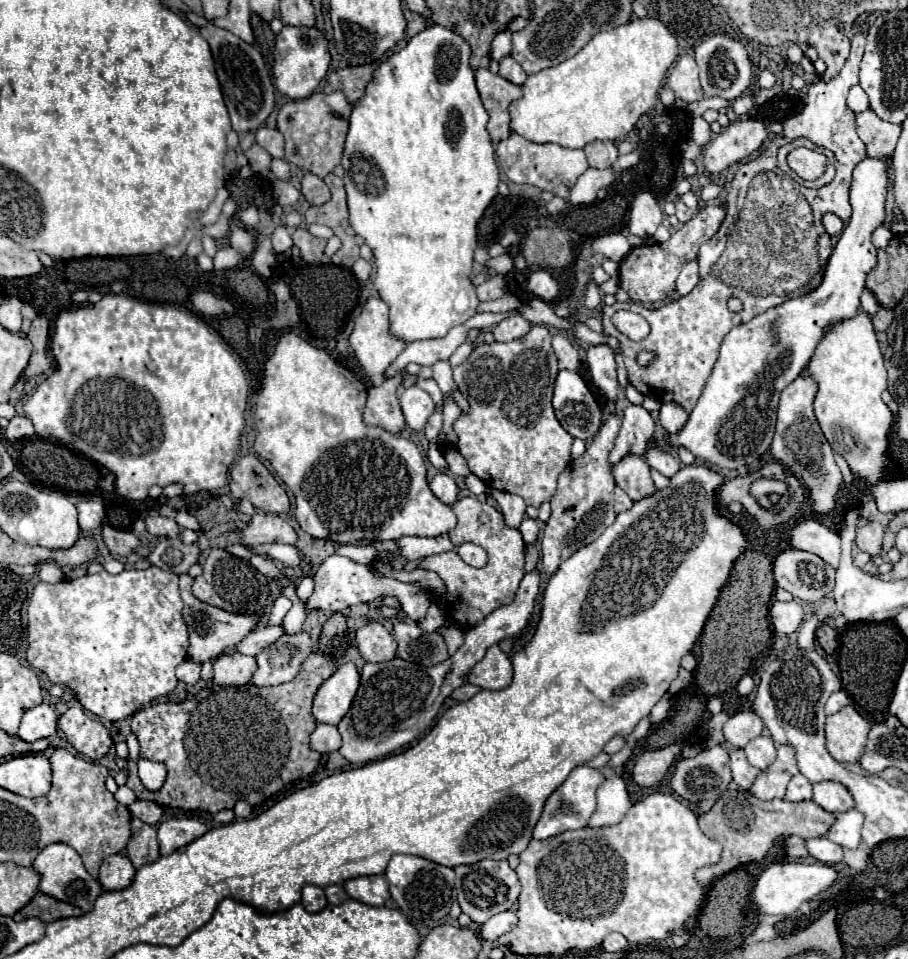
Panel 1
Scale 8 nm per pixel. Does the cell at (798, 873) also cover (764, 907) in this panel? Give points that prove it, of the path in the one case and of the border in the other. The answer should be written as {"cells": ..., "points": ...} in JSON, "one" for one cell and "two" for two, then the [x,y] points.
{"cells":"one","points":[[783,892]]}

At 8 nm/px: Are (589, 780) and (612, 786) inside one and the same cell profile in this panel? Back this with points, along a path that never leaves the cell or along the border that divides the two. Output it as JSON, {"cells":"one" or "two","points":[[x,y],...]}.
{"cells":"two","points":[[587,827],[590,818],[596,811],[597,789],[606,780],[607,774]]}

